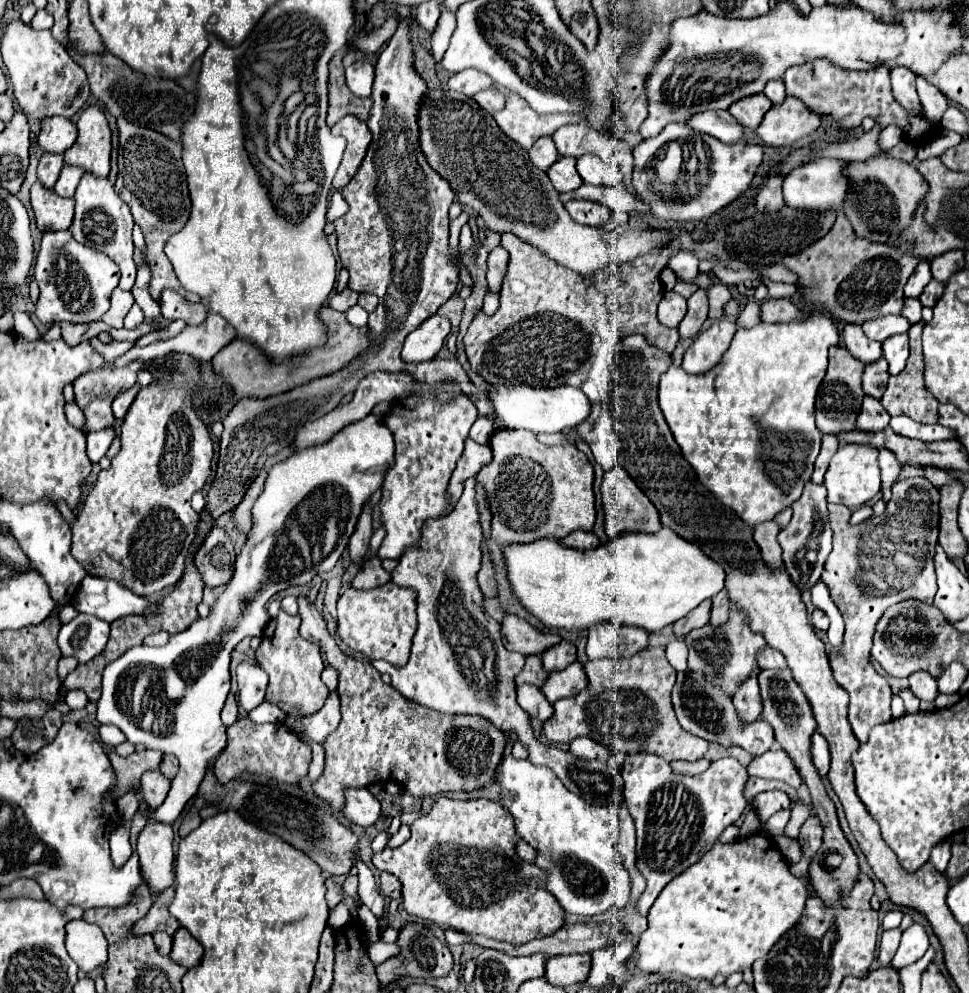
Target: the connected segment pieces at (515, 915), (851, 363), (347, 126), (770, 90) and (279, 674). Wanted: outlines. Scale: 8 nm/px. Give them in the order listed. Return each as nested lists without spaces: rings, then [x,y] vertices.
[[[438,798],[426,816],[410,826],[412,836],[398,848],[384,848],[372,858],[378,870],[392,872],[402,882],[402,906],[408,914],[420,916],[444,928],[454,928],[470,936],[486,936],[514,946],[554,934],[564,926],[564,908],[546,890],[548,872],[534,862],[520,860],[516,854],[516,826],[510,812],[486,798],[450,800]]]
[[[844,346],[830,348],[830,366],[816,396],[816,428],[822,434],[842,434],[856,426],[856,416],[860,412],[862,398],[864,398],[860,386],[862,372],[864,372],[864,364],[854,356],[850,356],[850,352]]]
[[[352,114],[340,118],[334,126],[332,126],[332,134],[334,136],[344,136],[346,138],[346,150],[344,150],[344,156],[342,156],[342,164],[334,176],[334,182],[332,182],[332,188],[338,190],[338,188],[344,188],[356,174],[356,170],[360,168],[362,160],[364,160],[364,154],[368,150],[368,144],[372,140],[370,136],[370,128],[368,128],[368,122],[366,120],[360,120]]]
[[[770,80],[764,88],[764,94],[774,102],[774,104],[782,104],[782,100],[786,98],[784,94],[784,82],[782,80]]]
[[[280,610],[276,618],[272,618],[262,634],[262,644],[256,650],[258,664],[270,676],[270,684],[266,688],[266,700],[282,708],[290,718],[300,714],[312,714],[320,710],[326,702],[328,688],[320,680],[320,672],[324,670],[320,648],[310,640],[304,640],[298,632],[300,618],[290,616],[288,612]]]

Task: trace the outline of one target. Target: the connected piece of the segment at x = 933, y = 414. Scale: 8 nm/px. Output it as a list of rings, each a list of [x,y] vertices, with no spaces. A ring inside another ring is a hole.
[[[924,320],[910,326],[910,330],[908,330],[908,334],[910,334],[910,358],[906,362],[906,368],[898,376],[890,376],[888,388],[886,388],[880,402],[890,416],[904,414],[904,416],[910,416],[912,420],[920,420],[922,424],[936,424],[940,402],[934,400],[934,396],[930,396],[926,392],[924,380],[922,380],[922,328],[924,328]]]

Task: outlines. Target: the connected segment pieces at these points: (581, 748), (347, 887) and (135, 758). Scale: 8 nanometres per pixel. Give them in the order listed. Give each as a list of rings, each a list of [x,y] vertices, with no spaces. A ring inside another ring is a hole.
[[[574,738],[570,742],[570,752],[578,758],[584,758],[584,760],[602,760],[602,762],[608,762],[610,760],[610,750],[590,738]]]
[[[350,872],[350,874],[346,876],[346,882],[344,882],[344,886],[342,886],[342,888],[344,888],[344,892],[346,892],[346,894],[350,894],[350,896],[354,898],[357,908],[359,909],[360,899],[358,896],[358,878],[356,874],[352,874],[352,872]]]
[[[138,750],[126,758],[112,752],[112,768],[116,774],[116,786],[110,792],[112,800],[118,800],[128,790],[140,788],[140,778],[148,770],[158,770],[164,754],[158,750]]]

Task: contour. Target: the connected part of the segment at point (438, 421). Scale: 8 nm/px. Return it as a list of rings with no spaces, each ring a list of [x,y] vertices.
[[[426,388],[422,396],[402,396],[394,402],[392,412],[384,416],[384,422],[392,428],[396,440],[396,464],[382,484],[380,510],[382,524],[386,526],[386,538],[378,550],[382,560],[400,560],[410,546],[416,546],[422,540],[424,522],[428,518],[446,516],[452,508],[446,492],[448,482],[476,416],[478,410],[468,396],[458,396],[454,404],[438,404],[430,388]]]

